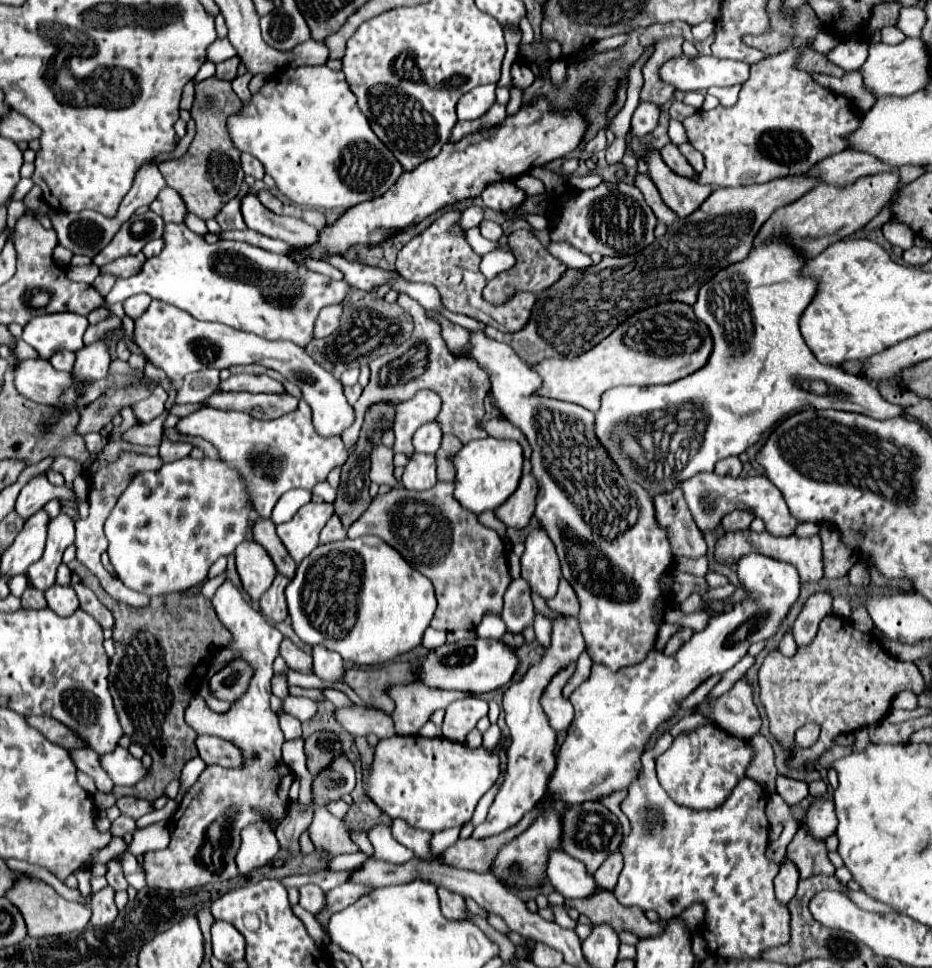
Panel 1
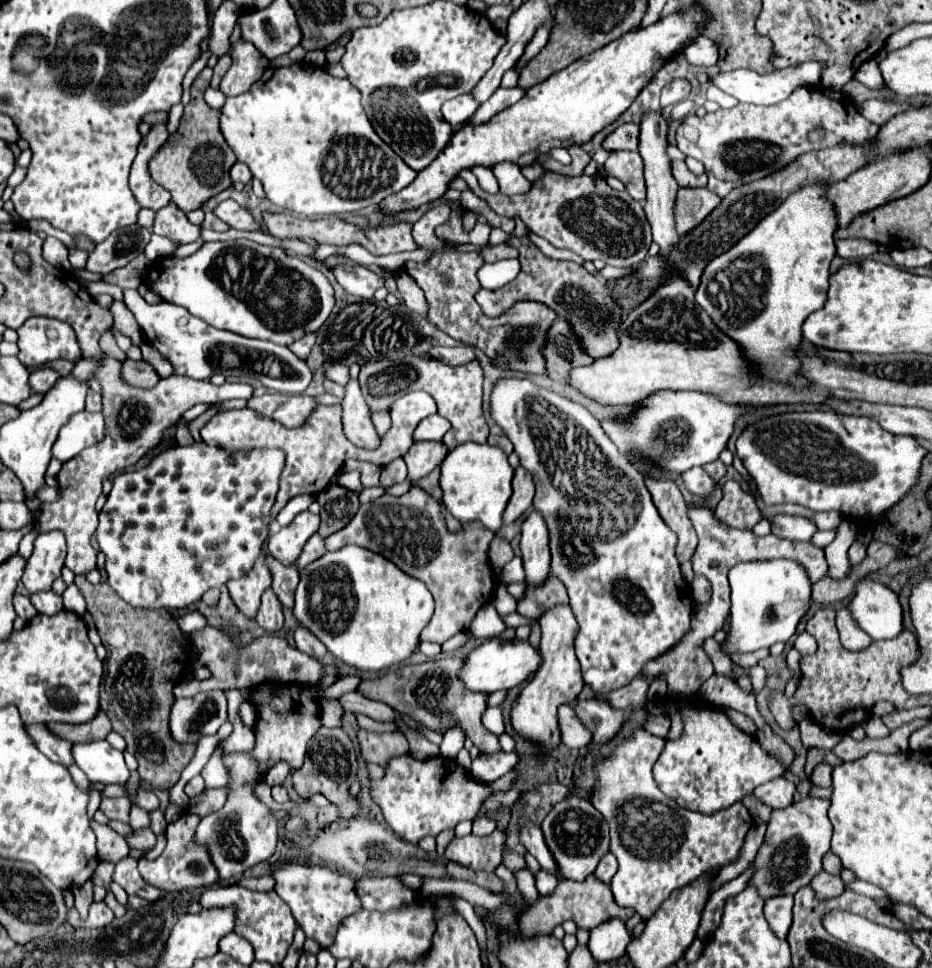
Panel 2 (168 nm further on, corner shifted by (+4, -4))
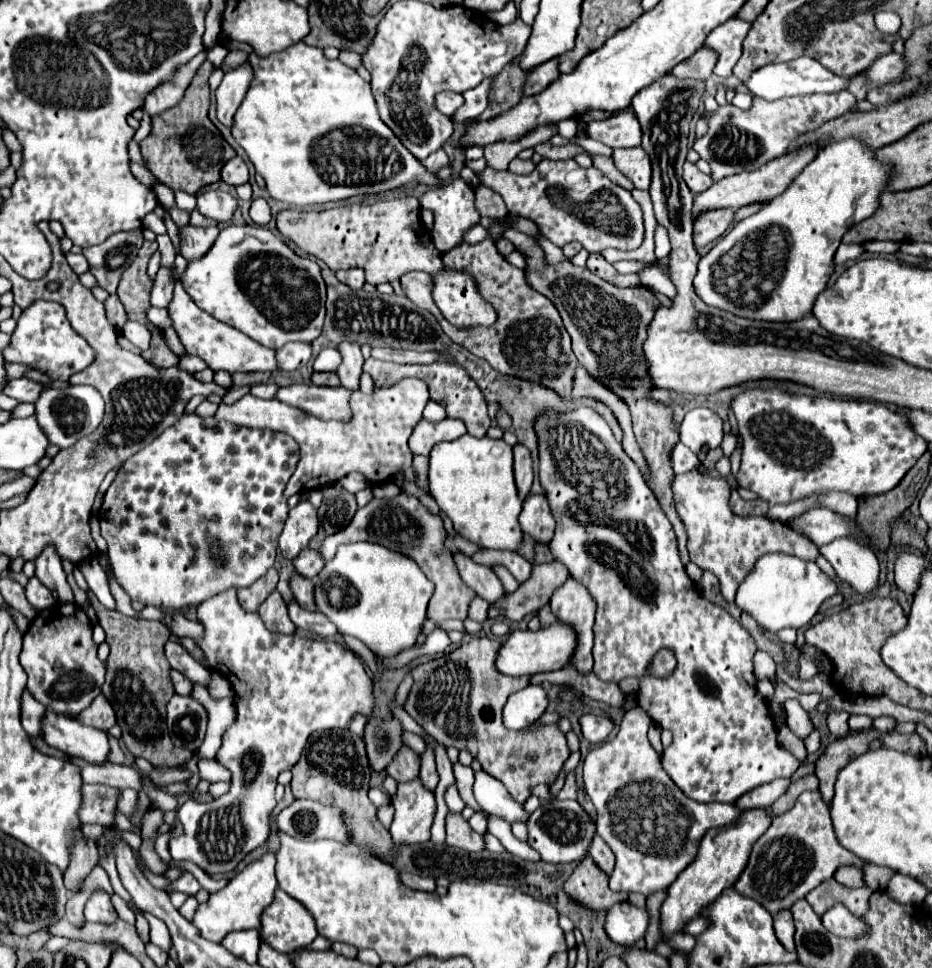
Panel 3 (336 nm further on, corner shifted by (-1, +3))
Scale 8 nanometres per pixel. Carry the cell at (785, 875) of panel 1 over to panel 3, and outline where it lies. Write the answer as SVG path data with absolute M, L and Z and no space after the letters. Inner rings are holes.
M783 908L779 912L773 914L773 922L775 922L775 934L779 938L779 942L787 948L787 950L795 950L795 942L793 942L793 934L795 934L795 924L791 920L791 910Z

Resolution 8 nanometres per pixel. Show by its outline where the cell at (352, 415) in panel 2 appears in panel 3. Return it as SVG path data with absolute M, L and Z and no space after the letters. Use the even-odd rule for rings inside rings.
M343 342L339 346L339 352L343 356L341 366L337 368L341 386L347 390L359 390L359 378L363 374L363 354L359 350L359 344Z

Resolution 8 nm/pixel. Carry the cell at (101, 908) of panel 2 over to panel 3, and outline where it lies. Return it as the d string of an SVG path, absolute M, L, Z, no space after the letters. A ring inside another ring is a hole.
M95 892L87 904L85 904L85 920L87 922L101 922L101 924L111 924L117 920L117 912L111 904L109 894L105 892Z

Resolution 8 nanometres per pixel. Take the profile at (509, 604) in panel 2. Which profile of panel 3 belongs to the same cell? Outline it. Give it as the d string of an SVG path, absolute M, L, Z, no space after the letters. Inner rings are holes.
M455 554L455 562L457 562L457 568L459 568L463 582L471 590L475 590L477 596L481 596L493 604L499 602L503 596L507 596L501 580L497 578L497 574L489 566L477 564L465 554Z

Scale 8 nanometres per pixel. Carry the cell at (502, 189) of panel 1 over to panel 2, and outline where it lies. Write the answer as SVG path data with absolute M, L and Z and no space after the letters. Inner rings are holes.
M474 165L474 167L472 167L472 173L478 177L478 181L480 181L480 187L484 187L484 191L490 191L490 193L498 191L496 177L494 177L494 173L492 173L488 167Z

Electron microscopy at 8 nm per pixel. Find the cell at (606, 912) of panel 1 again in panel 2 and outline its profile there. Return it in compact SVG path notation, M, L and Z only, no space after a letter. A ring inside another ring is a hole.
M594 875L586 877L584 881L560 881L558 887L550 893L544 895L536 901L534 907L530 907L526 913L522 913L520 917L520 929L524 935L536 935L536 933L552 933L552 929L556 925L562 925L564 921L572 919L578 927L590 931L594 927L598 927L600 923L604 923L610 917L618 917L628 921L634 913L630 909L622 909L614 903L612 891L606 883L602 883L600 879L596 879Z

